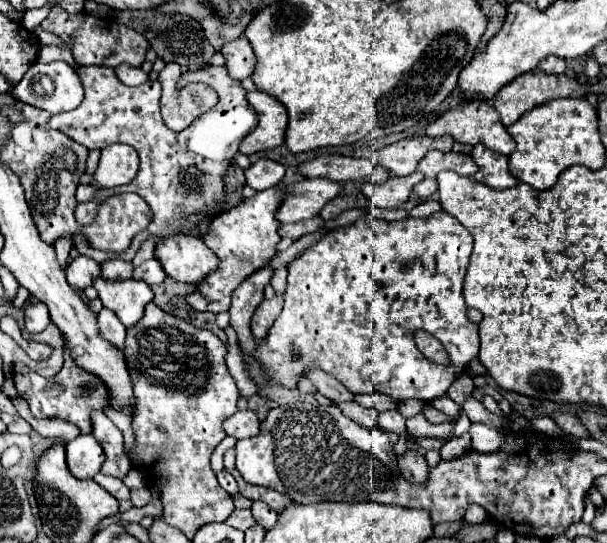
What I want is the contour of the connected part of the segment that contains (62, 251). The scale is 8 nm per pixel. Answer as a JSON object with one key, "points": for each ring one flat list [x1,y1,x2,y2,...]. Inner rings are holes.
{"points":[[61,238,61,240,55,242,57,264,61,266,61,270,65,270,67,264,69,264,69,252,71,252,71,246,73,246,73,244,69,244,69,238]]}

